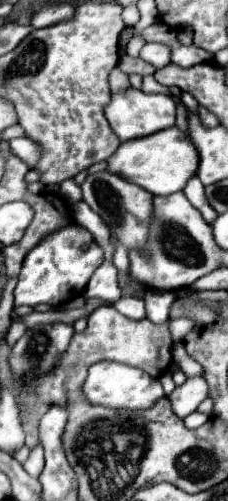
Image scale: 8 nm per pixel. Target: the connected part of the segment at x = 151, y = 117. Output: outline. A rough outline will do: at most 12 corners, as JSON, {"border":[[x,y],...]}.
{"border":[[127,87],[105,113],[119,141],[173,127],[175,103]]}

